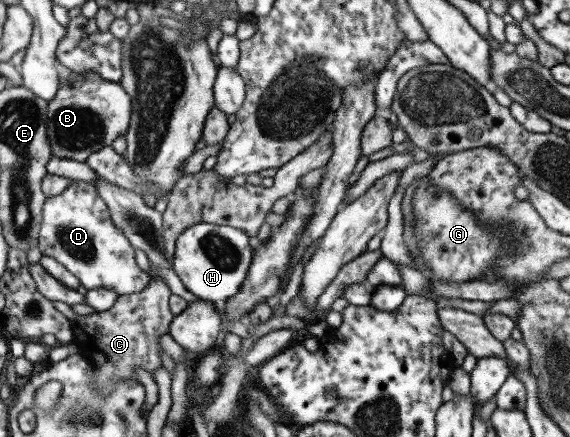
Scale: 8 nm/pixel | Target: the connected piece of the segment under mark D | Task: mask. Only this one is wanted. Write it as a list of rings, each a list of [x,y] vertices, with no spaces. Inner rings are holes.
[[[77,179],[70,180],[62,192],[45,199],[41,212],[42,223],[38,228],[37,239],[37,247],[41,255],[58,261],[62,267],[74,274],[82,287],[87,290],[104,287],[119,296],[138,293],[151,280],[149,274],[136,266],[132,245],[122,235],[122,231],[118,227],[114,227],[110,221],[106,205],[103,199],[100,199],[98,191],[94,189],[92,183]]]

